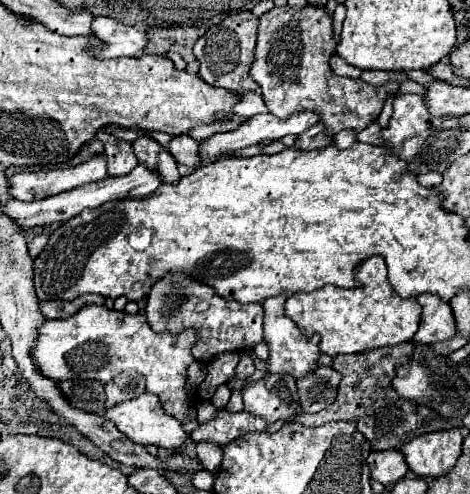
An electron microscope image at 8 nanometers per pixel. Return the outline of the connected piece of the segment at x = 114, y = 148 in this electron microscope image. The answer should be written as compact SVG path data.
M111 135L104 145L104 156L107 158L107 176L123 176L137 166L131 144L114 135Z

